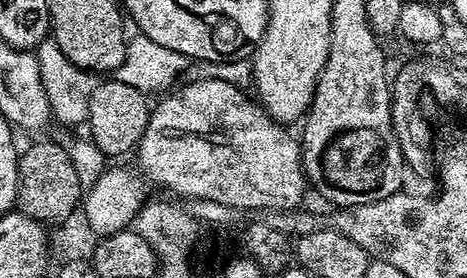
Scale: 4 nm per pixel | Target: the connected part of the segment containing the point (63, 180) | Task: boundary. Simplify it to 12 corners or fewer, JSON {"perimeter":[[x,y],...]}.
{"perimeter":[[56,141],[17,161],[16,210],[58,225],[83,203],[73,157]]}

